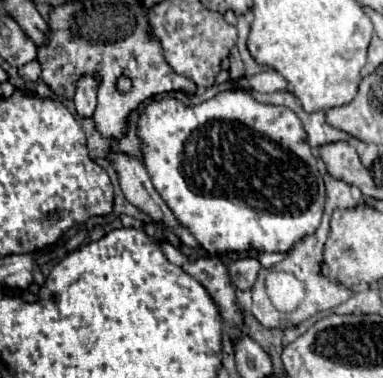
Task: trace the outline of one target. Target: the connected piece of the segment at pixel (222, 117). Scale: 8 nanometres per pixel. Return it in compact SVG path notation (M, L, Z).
M222 90L210 100L204 100L196 106L186 106L178 98L162 98L152 100L144 112L136 120L138 124L138 138L140 138L140 152L142 162L152 178L152 184L156 192L162 196L162 200L168 204L168 208L174 212L174 216L180 220L180 224L194 234L194 238L200 242L200 246L208 254L224 254L224 252L290 252L296 242L302 238L314 234L314 230L320 224L322 210L324 210L324 182L316 168L316 156L310 150L310 144L306 140L306 130L300 122L300 118L286 106L274 106L274 104L262 104L258 102L250 92L246 90Z

